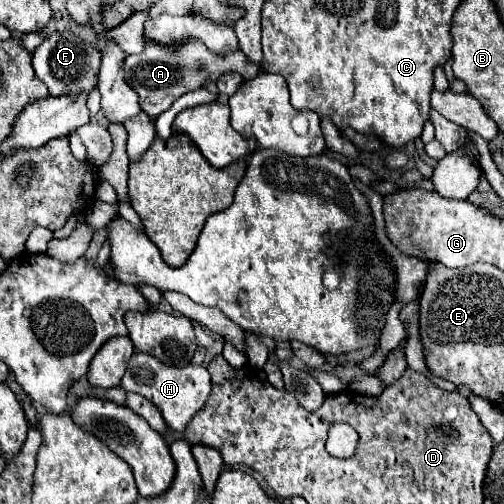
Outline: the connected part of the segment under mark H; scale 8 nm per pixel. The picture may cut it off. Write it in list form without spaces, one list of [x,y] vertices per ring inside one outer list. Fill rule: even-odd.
[[[133,353],[127,373],[121,381],[125,391],[135,391],[147,397],[163,415],[165,423],[173,429],[183,433],[191,417],[203,407],[209,397],[209,373],[203,365],[185,365],[185,367],[169,367],[159,359],[151,357],[149,353]]]

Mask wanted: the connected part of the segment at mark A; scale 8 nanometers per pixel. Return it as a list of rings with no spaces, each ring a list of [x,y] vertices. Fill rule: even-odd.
[[[187,39],[187,43],[179,47],[179,51],[167,51],[167,47],[159,47],[159,43],[147,43],[143,53],[139,53],[139,61],[135,61],[133,65],[133,75],[129,77],[129,83],[141,99],[141,109],[147,115],[157,117],[159,113],[167,111],[171,103],[183,93],[205,87],[209,81],[217,81],[229,71],[251,79],[259,73],[259,65],[249,61],[243,51],[231,51],[231,55],[215,55],[213,51],[207,51],[207,47],[199,43],[199,39]]]

